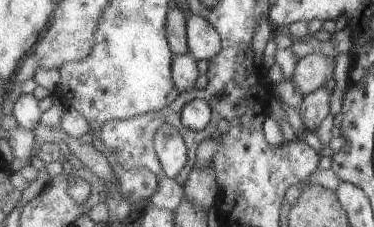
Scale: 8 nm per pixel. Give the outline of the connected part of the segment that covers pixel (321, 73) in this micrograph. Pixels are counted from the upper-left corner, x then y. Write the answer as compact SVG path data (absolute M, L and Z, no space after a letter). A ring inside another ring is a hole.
M307 54L298 59L290 80L295 89L307 97L316 89L323 88L333 76L334 59L318 54Z

